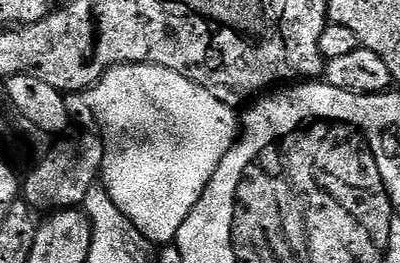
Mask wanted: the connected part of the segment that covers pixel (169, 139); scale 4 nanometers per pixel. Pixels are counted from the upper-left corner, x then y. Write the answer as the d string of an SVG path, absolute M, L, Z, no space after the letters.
M122 63L110 68L85 99L98 122L97 130L104 148L101 186L150 244L173 244L180 225L184 225L188 213L192 213L196 201L200 201L208 181L212 181L212 168L224 161L240 134L240 119L236 111L234 115L235 108L220 101L215 92L198 87L180 77L180 73L172 73L172 69L158 67L155 63Z

